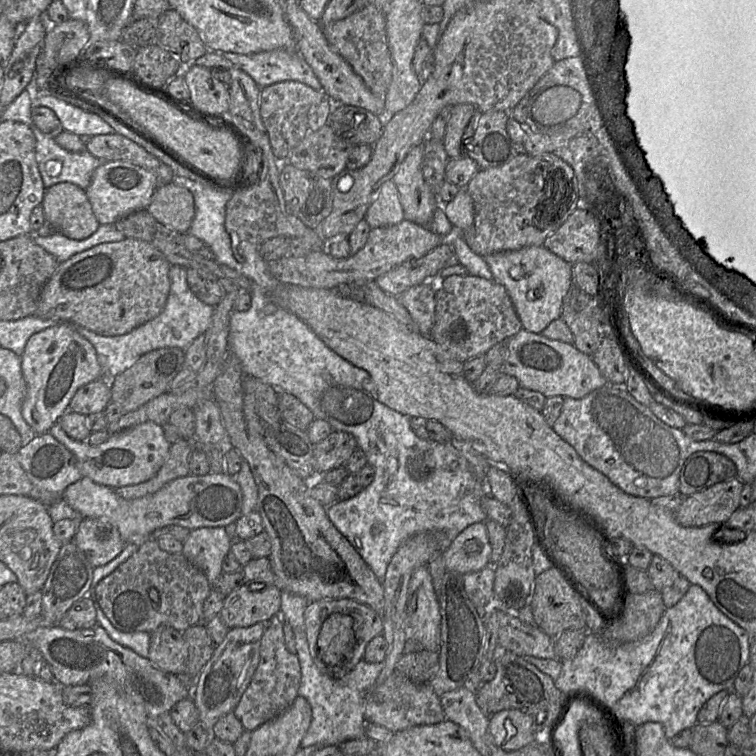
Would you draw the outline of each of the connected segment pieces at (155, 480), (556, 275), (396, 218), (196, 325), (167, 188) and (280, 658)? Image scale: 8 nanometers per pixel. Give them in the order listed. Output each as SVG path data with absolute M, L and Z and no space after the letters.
M178 440L171 445L168 458L151 479L137 485L116 488L115 493L126 500L133 500L157 492L172 480L188 476L189 456L193 449L192 440Z
M544 246L498 252L483 258L495 281L507 290L523 329L541 334L552 321L561 317L564 297L572 287L571 264Z
M392 180L381 185L364 219L371 229L395 225L405 220L398 190Z
M171 264L169 269L170 291L162 312L132 331L116 336L103 336L84 327L76 327L78 333L95 348L97 360L103 370L103 378L111 379L131 367L143 354L165 347L186 349L210 325L214 307L203 303L191 291L187 283L187 269Z
M169 183L156 188L146 210L169 229L187 234L195 215L194 198L187 188Z
M280 615L267 623L260 642L260 661L252 679L233 712L247 731L254 731L265 722L288 709L295 698L301 682L298 656L288 651L284 640L284 621Z

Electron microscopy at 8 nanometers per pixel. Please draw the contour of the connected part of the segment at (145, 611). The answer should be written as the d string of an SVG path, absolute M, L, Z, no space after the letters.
M147 539L138 550L96 587L100 607L111 624L122 632L152 633L161 626L184 632L203 622L203 605L212 585L206 575L182 553L163 551L157 540Z

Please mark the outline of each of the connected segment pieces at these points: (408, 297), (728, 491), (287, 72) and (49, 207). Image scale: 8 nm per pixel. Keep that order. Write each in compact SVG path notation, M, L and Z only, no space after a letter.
M439 277L426 278L425 281L417 286L413 286L400 294L397 299L407 309L414 322L419 327L422 335L430 334L435 321L435 296L438 291Z
M737 477L718 483L683 501L673 511L675 521L684 527L702 527L713 523L724 525L740 508L744 483Z
M275 49L247 55L213 51L248 74L260 88L283 81L298 81L314 90L322 90L313 70L297 50Z
M60 182L47 188L42 201L46 222L73 240L90 237L100 226L86 191L70 182Z

